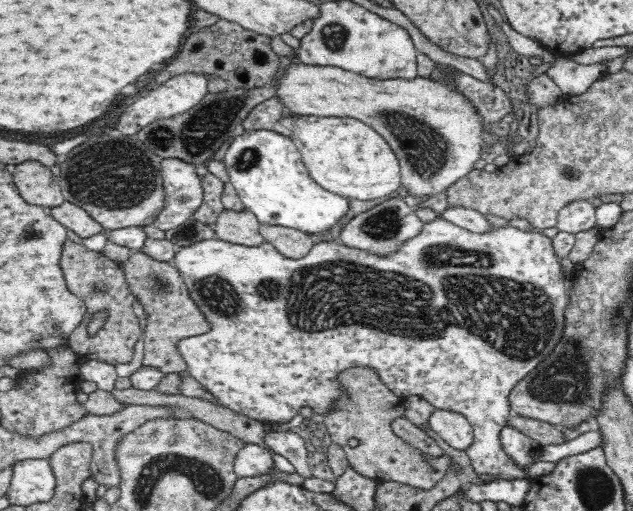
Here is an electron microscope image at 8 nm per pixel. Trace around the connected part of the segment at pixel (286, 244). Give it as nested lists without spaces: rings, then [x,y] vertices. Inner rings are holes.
[[[260,225],[260,231],[287,258],[303,258],[313,246],[313,238],[307,231],[279,225]]]

